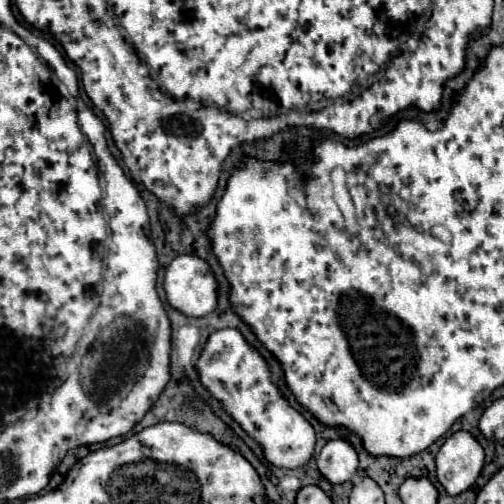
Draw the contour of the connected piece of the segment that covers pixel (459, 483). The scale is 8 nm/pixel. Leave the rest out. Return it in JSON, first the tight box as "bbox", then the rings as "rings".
{"bbox":[435,431,485,495],"rings":[[[457,431],[445,439],[435,459],[437,479],[449,495],[459,495],[467,491],[479,477],[485,453],[469,431]]]}

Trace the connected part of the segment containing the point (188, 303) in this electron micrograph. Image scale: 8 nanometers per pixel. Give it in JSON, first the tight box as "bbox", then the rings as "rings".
{"bbox":[165,255,217,317],"rings":[[[179,255],[171,261],[171,265],[167,267],[165,273],[165,293],[167,293],[167,301],[181,311],[183,315],[189,317],[205,317],[211,311],[217,309],[217,279],[209,267],[207,261],[203,261],[197,255]]]}

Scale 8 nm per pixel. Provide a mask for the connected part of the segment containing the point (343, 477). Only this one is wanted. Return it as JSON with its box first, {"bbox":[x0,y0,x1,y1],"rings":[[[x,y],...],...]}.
{"bbox":[317,439,359,483],"rings":[[[331,439],[317,457],[319,471],[333,483],[345,483],[357,471],[359,457],[347,439]]]}

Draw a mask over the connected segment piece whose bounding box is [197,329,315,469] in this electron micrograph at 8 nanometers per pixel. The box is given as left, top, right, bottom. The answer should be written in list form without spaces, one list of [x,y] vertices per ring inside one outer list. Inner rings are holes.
[[[219,329],[211,333],[197,361],[197,371],[213,397],[225,405],[249,437],[261,443],[269,463],[285,469],[297,469],[311,459],[315,449],[313,425],[281,395],[279,387],[271,381],[271,371],[265,359],[247,343],[239,329]]]

